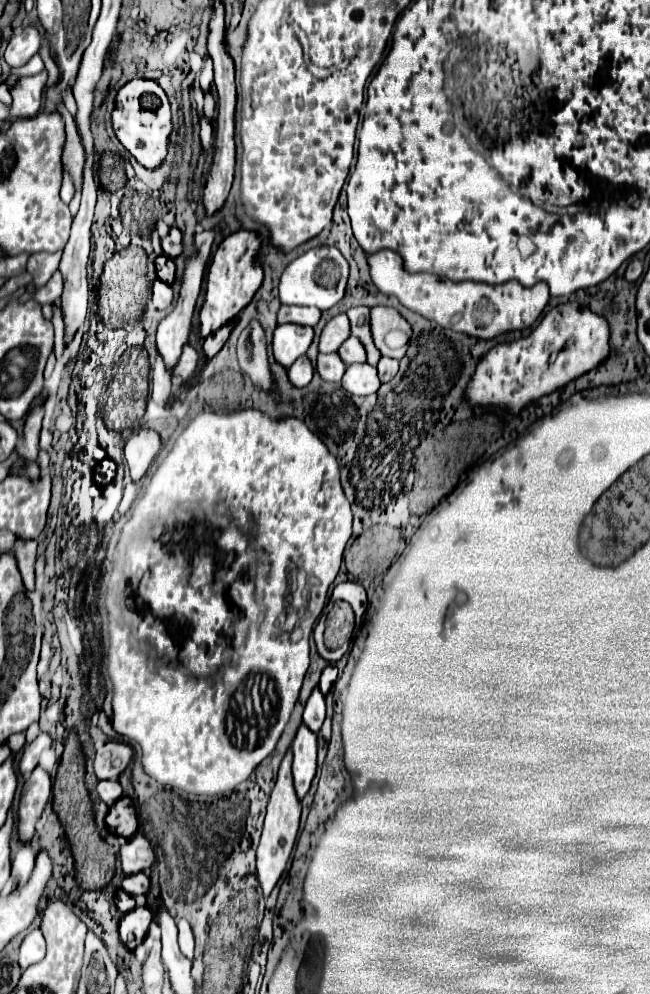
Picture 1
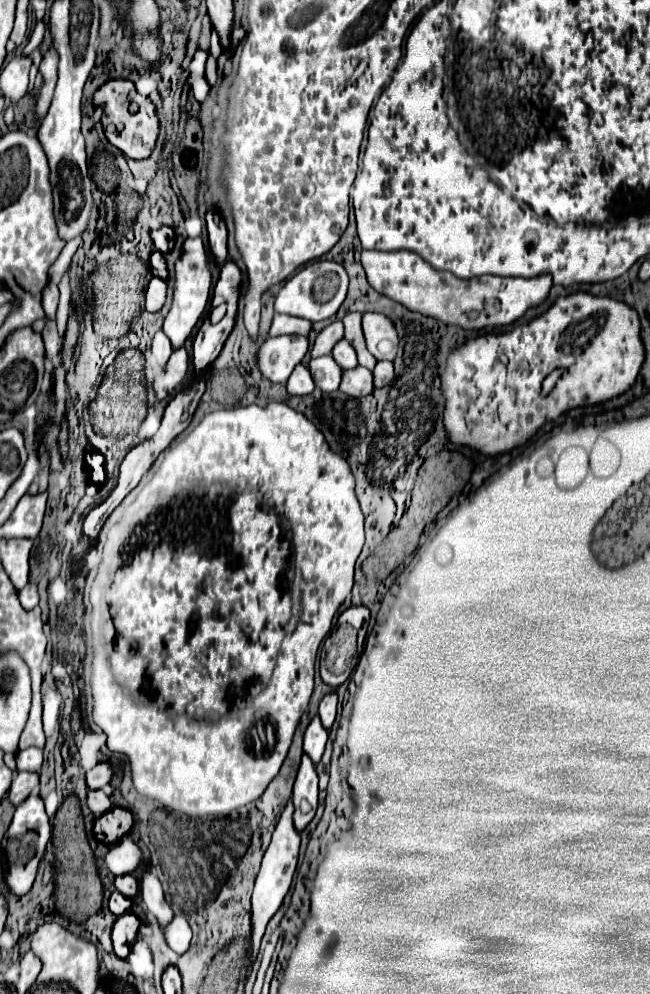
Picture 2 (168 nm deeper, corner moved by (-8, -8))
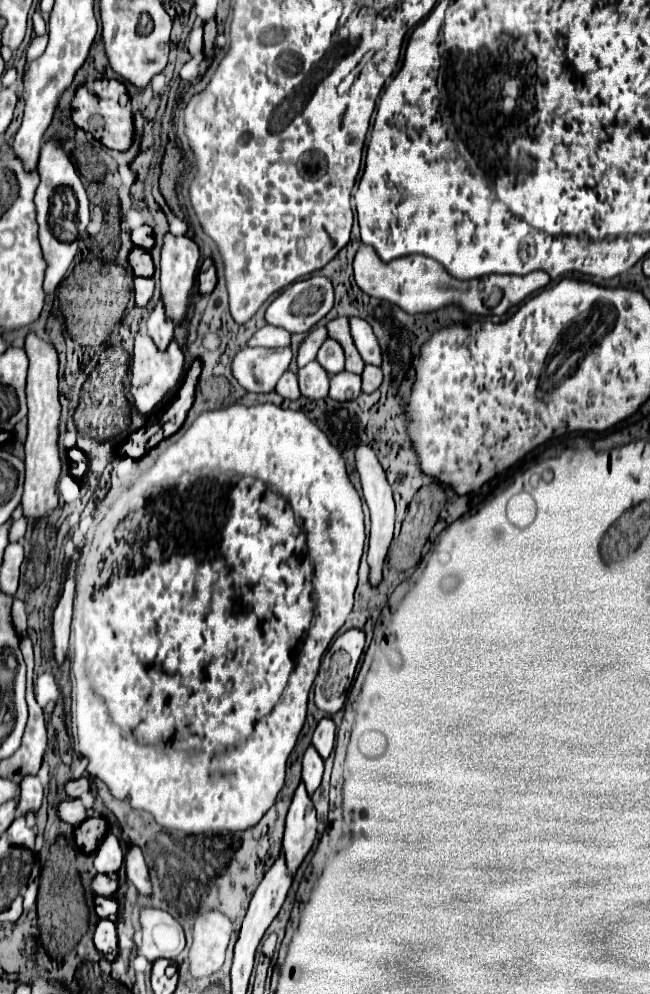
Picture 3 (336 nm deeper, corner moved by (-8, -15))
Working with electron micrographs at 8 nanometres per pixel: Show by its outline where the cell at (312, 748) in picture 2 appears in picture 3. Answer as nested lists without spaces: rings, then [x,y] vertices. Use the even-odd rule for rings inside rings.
[[[308,746],[308,750],[304,752],[304,760],[302,760],[302,782],[306,784],[310,794],[314,794],[314,790],[320,786],[322,772],[324,772],[322,756],[318,754],[314,746]]]

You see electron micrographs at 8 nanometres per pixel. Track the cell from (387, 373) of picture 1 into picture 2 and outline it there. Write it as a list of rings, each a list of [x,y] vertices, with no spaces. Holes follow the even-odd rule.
[[[378,361],[376,367],[374,367],[374,371],[372,371],[372,375],[374,375],[374,387],[376,387],[376,389],[378,389],[378,387],[384,387],[384,385],[390,383],[392,377],[394,377],[392,363],[390,363],[390,361]]]

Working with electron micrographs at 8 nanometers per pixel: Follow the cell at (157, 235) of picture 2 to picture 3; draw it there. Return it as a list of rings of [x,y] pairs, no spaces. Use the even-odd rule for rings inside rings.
[[[142,226],[132,230],[132,242],[144,250],[150,250],[154,246],[154,236],[152,236],[152,228],[150,226]]]

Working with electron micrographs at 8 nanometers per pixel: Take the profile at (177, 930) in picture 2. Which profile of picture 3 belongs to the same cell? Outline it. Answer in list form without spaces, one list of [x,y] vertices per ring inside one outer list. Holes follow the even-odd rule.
[[[144,908],[140,914],[142,922],[142,942],[138,946],[138,954],[146,960],[168,958],[176,960],[176,956],[184,950],[186,938],[180,922],[156,908]]]

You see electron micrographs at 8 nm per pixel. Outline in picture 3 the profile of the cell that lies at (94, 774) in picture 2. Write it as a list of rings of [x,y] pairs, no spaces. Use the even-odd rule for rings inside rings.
[[[78,778],[78,780],[70,780],[66,784],[66,794],[70,798],[78,798],[80,794],[84,792],[90,792],[90,780],[88,778]]]

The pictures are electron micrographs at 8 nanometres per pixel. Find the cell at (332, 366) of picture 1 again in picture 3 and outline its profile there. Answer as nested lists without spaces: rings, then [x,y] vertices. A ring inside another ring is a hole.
[[[316,360],[312,364],[300,368],[298,380],[300,380],[300,392],[302,392],[302,396],[312,398],[312,400],[328,396],[330,374]]]

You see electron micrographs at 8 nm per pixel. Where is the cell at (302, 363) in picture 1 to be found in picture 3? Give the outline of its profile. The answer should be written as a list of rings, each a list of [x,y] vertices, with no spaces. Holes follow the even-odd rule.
[[[284,372],[284,376],[278,380],[276,384],[276,392],[286,398],[286,400],[298,400],[300,398],[300,390],[298,390],[298,378],[294,372]]]

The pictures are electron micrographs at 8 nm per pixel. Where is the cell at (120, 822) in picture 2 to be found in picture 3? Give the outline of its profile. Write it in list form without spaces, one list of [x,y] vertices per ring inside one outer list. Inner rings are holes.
[[[102,816],[100,818],[88,818],[88,820],[84,820],[84,824],[76,826],[74,840],[86,854],[92,854],[98,850],[104,836],[108,834],[108,830],[110,830],[110,824],[106,818],[102,818]]]

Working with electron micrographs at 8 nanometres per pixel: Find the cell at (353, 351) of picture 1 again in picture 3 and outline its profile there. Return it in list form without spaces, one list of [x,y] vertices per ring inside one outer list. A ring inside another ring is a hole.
[[[328,338],[328,340],[322,344],[322,348],[320,348],[316,360],[320,362],[320,366],[322,366],[324,370],[328,370],[330,376],[334,376],[336,372],[342,372],[342,370],[344,370],[344,350],[342,350],[340,344],[336,344],[336,340],[332,340],[332,338]]]

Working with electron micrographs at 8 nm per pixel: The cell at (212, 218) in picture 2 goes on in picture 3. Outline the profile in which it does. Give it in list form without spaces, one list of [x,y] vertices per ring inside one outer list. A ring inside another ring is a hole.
[[[206,258],[200,266],[200,272],[198,272],[198,286],[200,286],[200,292],[212,292],[214,286],[218,282],[218,276],[216,276],[216,266],[214,266],[214,260],[212,258]]]

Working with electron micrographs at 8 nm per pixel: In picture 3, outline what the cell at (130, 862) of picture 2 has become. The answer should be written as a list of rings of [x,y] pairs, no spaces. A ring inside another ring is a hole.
[[[108,834],[96,852],[94,868],[100,874],[116,874],[122,868],[122,864],[124,864],[124,848],[120,846],[120,840],[114,834]]]

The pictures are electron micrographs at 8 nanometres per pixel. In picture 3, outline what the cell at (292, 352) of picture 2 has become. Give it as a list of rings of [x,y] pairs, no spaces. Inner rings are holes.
[[[242,348],[232,362],[232,372],[246,390],[272,392],[292,358],[290,348]]]

